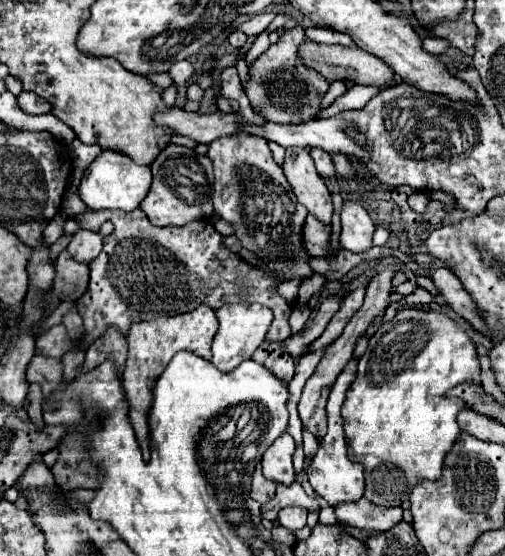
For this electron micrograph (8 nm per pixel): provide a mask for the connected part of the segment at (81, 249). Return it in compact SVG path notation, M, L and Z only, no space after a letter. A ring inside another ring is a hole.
M112 223L103 224L100 232L90 232L90 230L78 230L76 234L72 234L72 240L68 244L68 252L76 262L92 262L100 250L103 248L102 239L112 231Z

